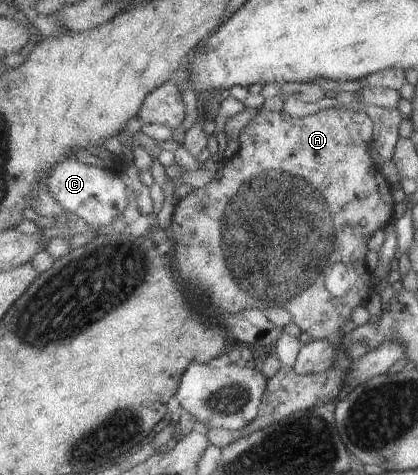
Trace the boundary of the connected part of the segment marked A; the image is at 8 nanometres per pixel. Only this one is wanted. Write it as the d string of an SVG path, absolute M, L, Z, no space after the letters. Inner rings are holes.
M325 108L294 119L283 111L271 113L260 109L241 129L236 140L238 149L230 159L223 161L216 179L202 188L194 188L176 203L168 235L173 241L171 262L176 265L184 287L221 312L237 314L252 308L260 311L285 308L301 332L311 335L313 340L326 339L334 347L334 363L324 372L300 376L292 368L281 365L266 381L255 419L240 430L205 429L208 444L222 449L296 411L337 399L344 385L344 375L354 359L341 347L344 333L340 334L340 327L350 319L353 308L364 306L368 301L372 275L365 263L367 242L376 230L388 225L394 215L391 186L366 151L372 141L372 128L368 115L361 110ZM342 257L346 257L346 271L352 273L352 289L346 291L346 297L338 298L326 292L324 273L328 267L342 261Z

